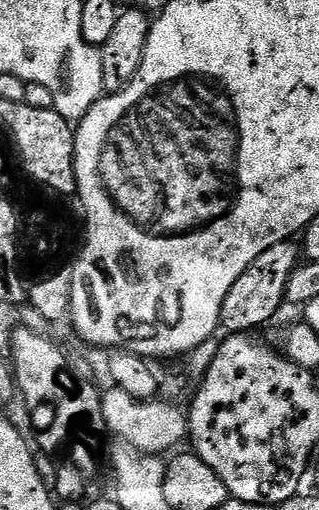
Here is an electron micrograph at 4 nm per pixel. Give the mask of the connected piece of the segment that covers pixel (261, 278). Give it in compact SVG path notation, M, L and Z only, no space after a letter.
M286 242L263 250L263 254L259 254L251 262L251 266L247 266L239 282L235 282L231 290L227 290L227 298L223 298L223 310L221 311L221 328L226 333L256 333L256 328L263 327L280 310L281 304L286 303L287 282L299 266L299 248L295 245L296 243Z

